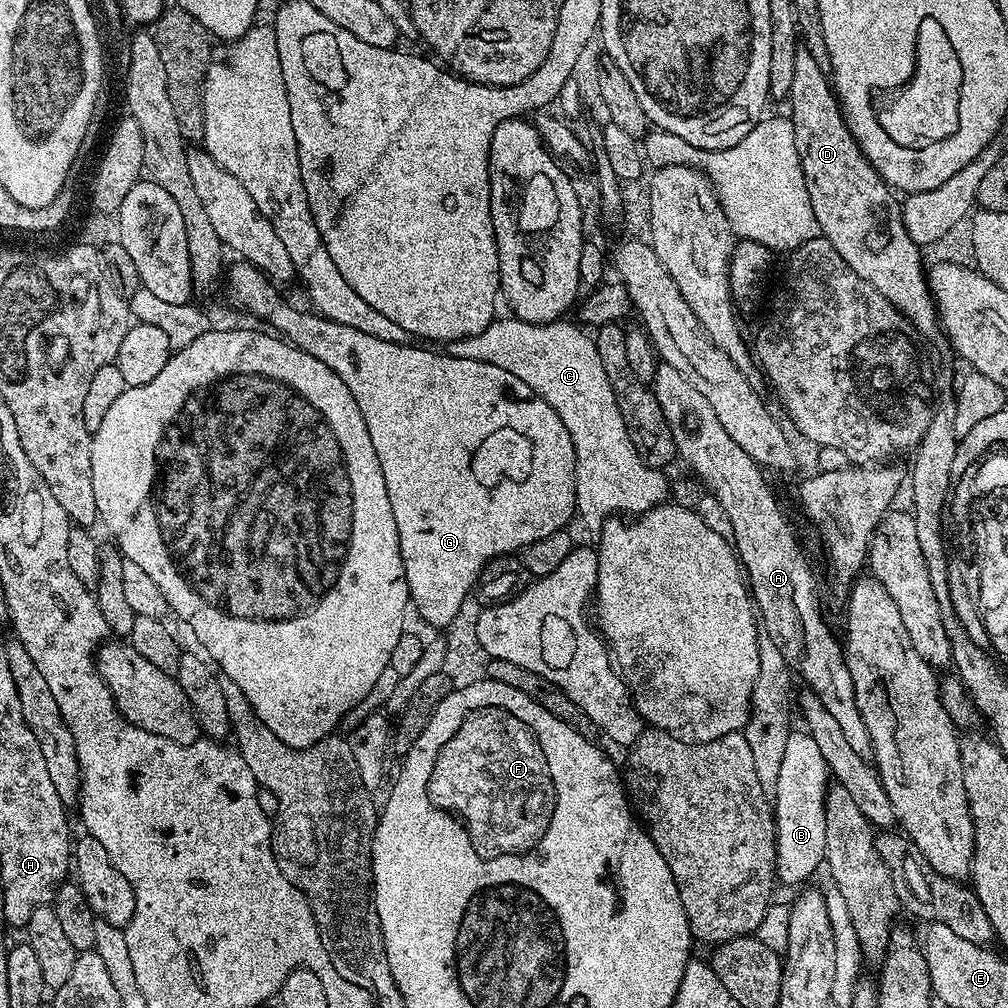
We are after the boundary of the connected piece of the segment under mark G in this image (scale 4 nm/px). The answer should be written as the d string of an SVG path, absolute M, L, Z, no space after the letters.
M236 262L232 273L228 276L228 284L232 287L231 303L237 309L256 316L273 333L279 334L298 350L306 350L306 354L314 354L318 362L326 362L342 382L346 382L346 390L354 394L354 402L358 402L358 410L362 410L362 422L366 422L366 430L370 430L370 442L374 442L374 454L378 454L378 466L382 466L382 479L386 482L386 498L390 498L390 510L394 512L394 526L398 528L398 546L402 554L402 566L408 583L408 598L414 612L417 612L428 624L433 624L439 630L448 627L458 613L458 608L464 599L473 595L476 579L480 571L496 556L511 556L529 548L542 538L550 538L550 534L565 531L568 523L574 520L576 510L576 475L574 466L574 442L562 426L562 418L554 414L554 410L522 378L514 378L506 370L496 370L490 362L474 362L470 358L454 358L443 351L431 352L431 347L412 348L401 346L394 342L382 342L382 338L370 338L370 334L362 334L362 330L354 330L354 326L342 326L320 315L315 310L299 312L292 304L287 304L280 297L275 283L269 280L260 269L247 262Z

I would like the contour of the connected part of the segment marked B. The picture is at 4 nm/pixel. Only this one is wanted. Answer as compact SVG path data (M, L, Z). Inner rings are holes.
M793 730L786 738L786 750L778 773L774 797L776 817L776 879L782 885L798 884L824 864L826 850L826 814L824 798L830 787L826 759L804 730Z

